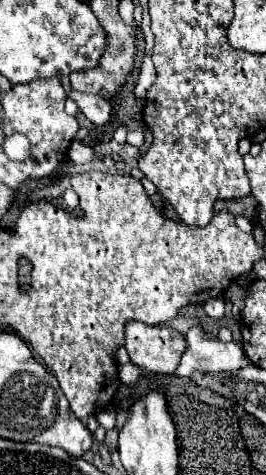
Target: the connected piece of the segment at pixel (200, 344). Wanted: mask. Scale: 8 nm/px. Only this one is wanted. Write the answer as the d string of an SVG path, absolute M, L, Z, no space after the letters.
M192 326L186 334L188 352L182 356L182 362L176 370L178 376L192 378L194 372L234 374L250 366L250 358L236 342L222 342L218 336L208 334L202 326Z

